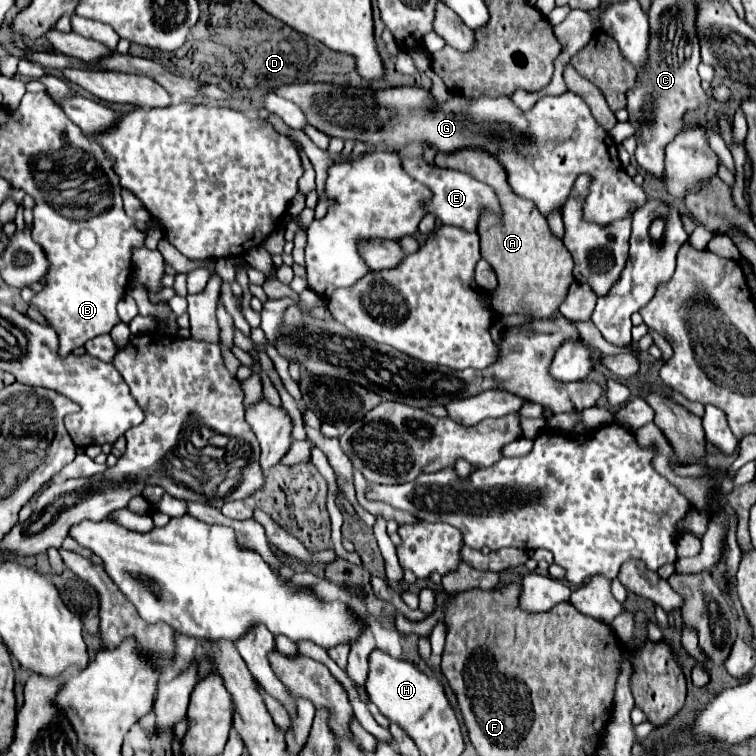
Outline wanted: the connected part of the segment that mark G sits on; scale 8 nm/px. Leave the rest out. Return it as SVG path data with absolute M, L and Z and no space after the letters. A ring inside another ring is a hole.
M306 82L306 84L284 84L274 90L278 96L284 96L292 100L306 116L308 124L316 130L324 132L330 138L342 138L342 140L354 140L354 142L366 142L366 144L386 144L390 152L402 152L408 144L430 144L438 152L450 152L462 148L480 148L494 156L502 168L508 174L510 188L536 204L540 214L548 218L552 212L562 212L566 200L570 198L570 192L574 188L574 182L580 174L592 176L590 192L584 200L584 220L594 224L612 224L616 220L622 220L626 216L632 216L638 208L646 204L646 192L644 188L636 186L632 178L622 168L622 162L618 158L616 144L612 136L594 120L590 114L588 104L574 92L566 92L564 96L546 96L540 98L530 110L520 112L516 104L504 104L504 96L460 96L450 94L450 98L442 104L436 104L432 98L430 88L422 86L406 86L406 100L404 96L390 104L378 104L378 92L370 88L350 88L346 84L334 84L334 82Z

